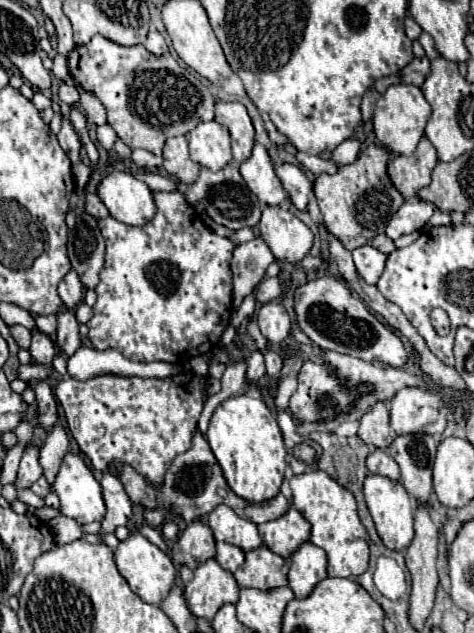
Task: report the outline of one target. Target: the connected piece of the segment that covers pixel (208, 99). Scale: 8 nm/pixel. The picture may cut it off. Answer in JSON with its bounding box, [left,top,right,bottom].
[69,35,215,155]

